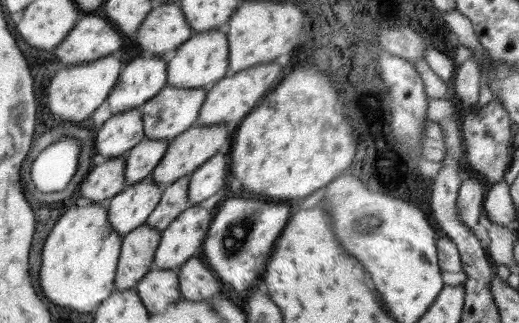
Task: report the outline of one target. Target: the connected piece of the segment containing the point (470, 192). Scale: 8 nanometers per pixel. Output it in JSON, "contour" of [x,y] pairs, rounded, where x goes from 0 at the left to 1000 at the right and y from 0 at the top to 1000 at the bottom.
{"contour":[[[911,536],[909,548],[888,560],[881,588],[877,619],[881,669],[904,706],[904,715],[911,721],[919,693],[919,672],[923,672],[923,653],[931,647],[927,644],[931,604],[934,604],[934,573],[929,573],[927,551],[919,551],[915,536]]]}

